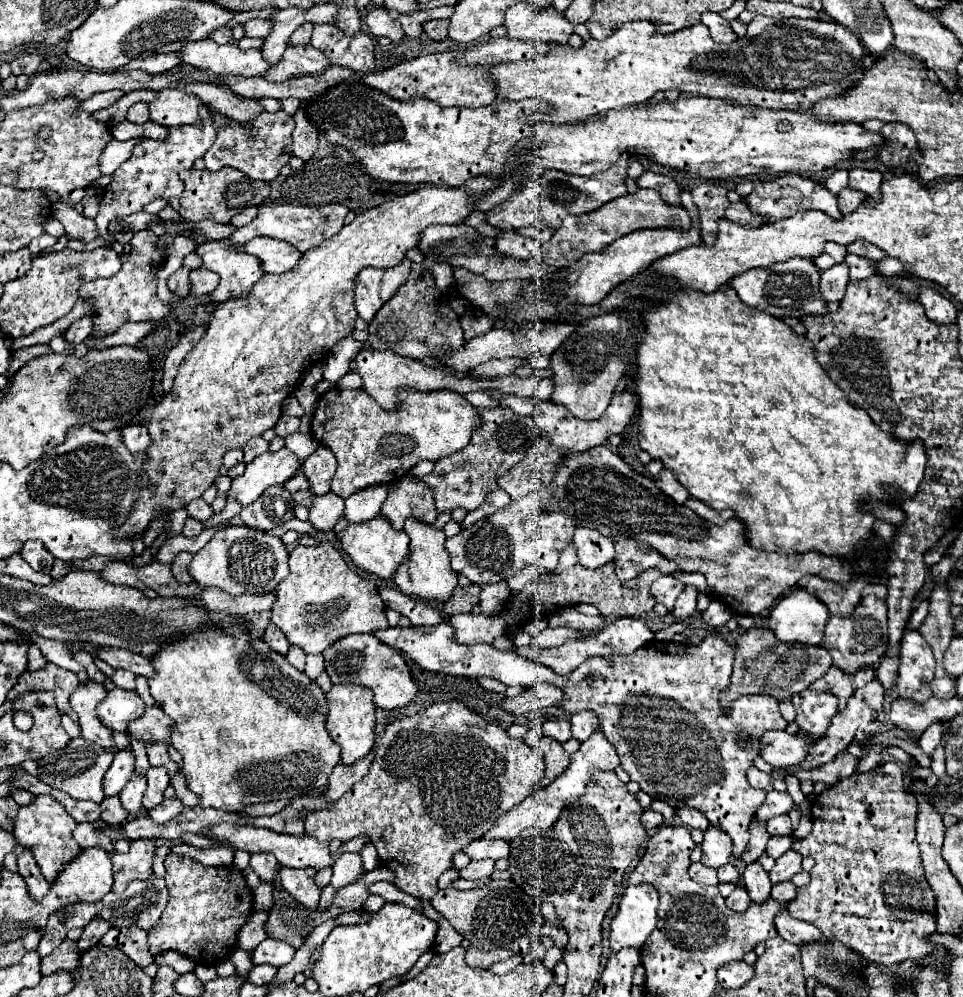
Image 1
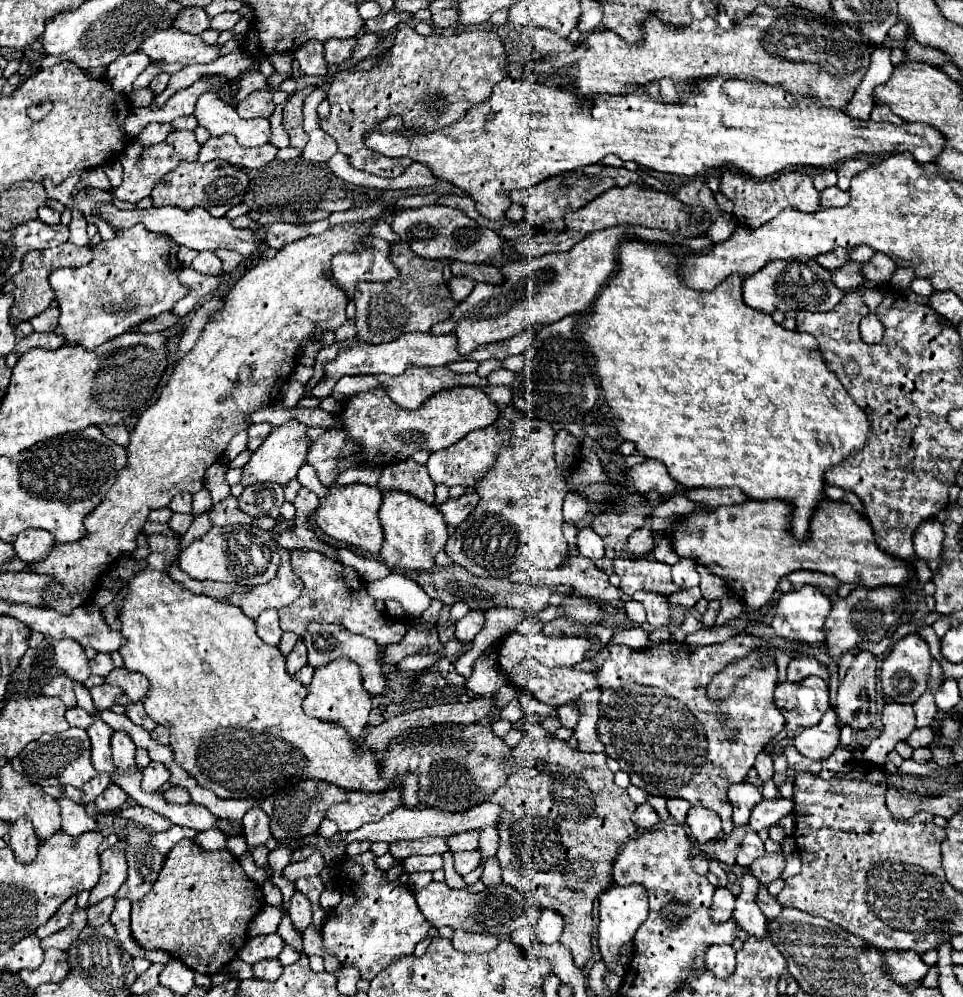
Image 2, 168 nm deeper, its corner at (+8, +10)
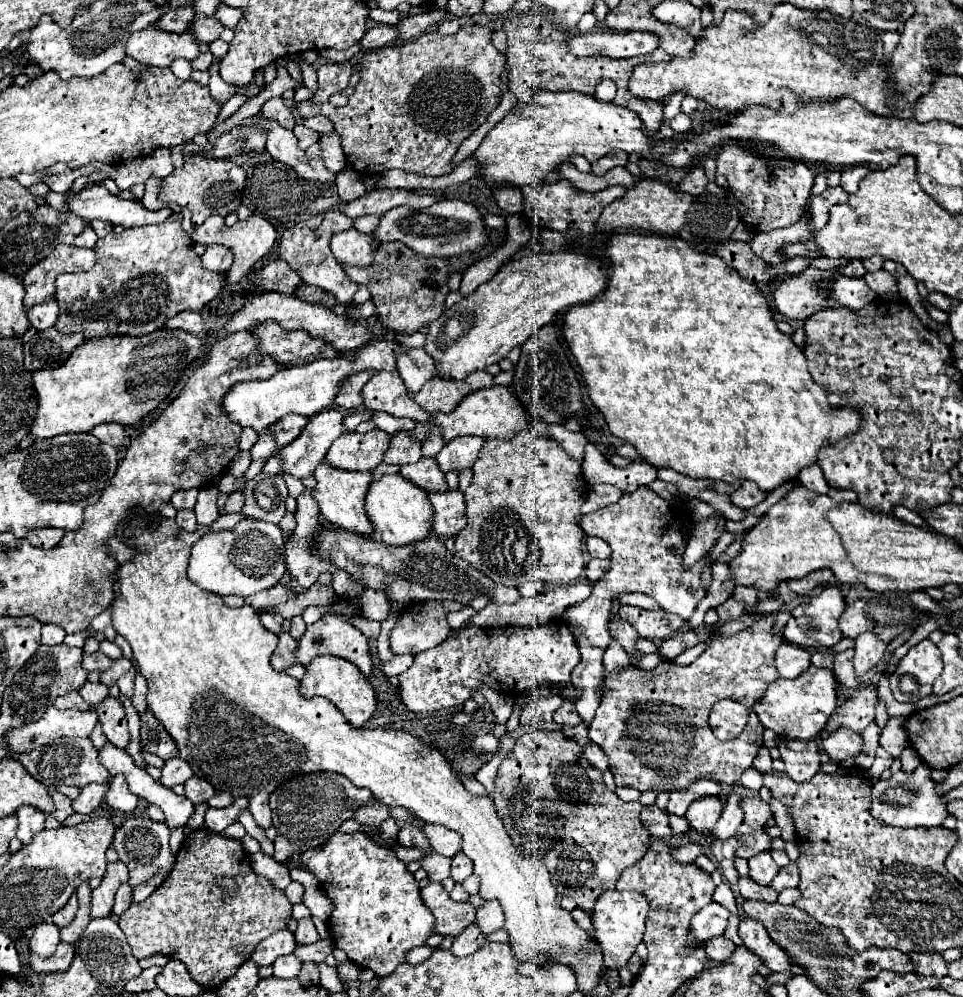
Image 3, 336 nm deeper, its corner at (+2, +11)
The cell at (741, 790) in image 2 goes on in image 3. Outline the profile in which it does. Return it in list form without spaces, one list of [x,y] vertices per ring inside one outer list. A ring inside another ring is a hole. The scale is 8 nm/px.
[[[730,793],[724,803],[724,811],[718,819],[718,823],[710,829],[710,835],[714,839],[730,839],[742,825],[742,809],[738,805],[738,799],[742,799],[740,793]]]

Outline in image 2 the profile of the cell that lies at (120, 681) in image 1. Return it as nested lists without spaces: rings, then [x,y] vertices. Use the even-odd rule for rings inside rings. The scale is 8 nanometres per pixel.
[[[98,654],[94,660],[90,660],[90,668],[92,668],[92,674],[96,674],[96,676],[110,674],[114,670],[110,654]]]

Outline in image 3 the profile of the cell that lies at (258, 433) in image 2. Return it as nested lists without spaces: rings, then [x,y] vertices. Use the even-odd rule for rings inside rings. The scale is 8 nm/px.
[[[286,415],[286,417],[282,417],[278,423],[272,425],[276,445],[278,447],[290,445],[302,433],[306,423],[308,423],[308,417],[302,417],[302,415]]]

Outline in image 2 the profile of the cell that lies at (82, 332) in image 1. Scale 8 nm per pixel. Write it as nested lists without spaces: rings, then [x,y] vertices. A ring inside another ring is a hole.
[[[54,304],[48,310],[44,310],[42,314],[38,314],[36,318],[32,318],[30,324],[36,332],[56,332],[58,318],[60,318],[60,308]]]

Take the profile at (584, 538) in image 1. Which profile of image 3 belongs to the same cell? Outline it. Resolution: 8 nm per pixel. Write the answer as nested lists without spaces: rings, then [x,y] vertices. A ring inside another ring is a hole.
[[[588,537],[586,539],[586,549],[590,553],[590,557],[598,557],[598,559],[608,559],[610,557],[610,545],[606,545],[606,541],[596,539],[596,537]]]

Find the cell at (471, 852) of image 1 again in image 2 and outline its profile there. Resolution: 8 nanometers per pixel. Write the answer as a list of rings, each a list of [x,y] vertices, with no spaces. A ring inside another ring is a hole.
[[[464,832],[448,838],[450,852],[466,852],[466,850],[478,850],[478,832]]]

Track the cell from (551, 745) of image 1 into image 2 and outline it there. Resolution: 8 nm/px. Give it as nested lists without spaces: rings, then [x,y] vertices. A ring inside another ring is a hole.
[[[530,724],[524,730],[520,744],[514,748],[514,758],[514,772],[490,798],[490,802],[502,804],[508,810],[496,826],[500,832],[498,864],[502,868],[502,880],[536,900],[542,908],[552,908],[562,914],[564,934],[558,942],[572,952],[574,964],[584,968],[592,956],[592,906],[596,896],[612,884],[612,866],[620,850],[638,832],[632,822],[636,804],[624,788],[614,784],[614,774],[606,766],[604,752],[586,754],[572,750],[564,740],[554,738],[538,724]]]

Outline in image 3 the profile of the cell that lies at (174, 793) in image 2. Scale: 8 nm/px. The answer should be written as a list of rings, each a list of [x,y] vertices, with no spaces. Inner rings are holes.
[[[192,777],[192,779],[188,779],[186,781],[186,797],[192,801],[192,803],[206,803],[210,797],[214,797],[216,795],[216,791],[214,791],[214,787],[206,781],[206,779],[202,779],[202,777]]]

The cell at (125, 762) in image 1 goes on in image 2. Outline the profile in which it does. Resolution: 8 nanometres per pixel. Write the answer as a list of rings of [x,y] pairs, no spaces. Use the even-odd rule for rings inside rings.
[[[106,772],[106,774],[98,774],[96,778],[88,780],[88,782],[84,784],[84,788],[82,788],[82,792],[84,792],[84,802],[82,802],[82,804],[90,804],[90,802],[94,802],[94,800],[106,790],[108,784],[110,784],[110,776],[108,776],[108,772]]]

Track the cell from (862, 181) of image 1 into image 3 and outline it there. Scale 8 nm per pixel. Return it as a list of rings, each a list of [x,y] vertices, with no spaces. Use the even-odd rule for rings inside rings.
[[[858,165],[858,167],[848,167],[848,169],[842,171],[840,187],[842,187],[846,193],[856,193],[860,179],[864,179],[866,175],[868,175],[868,169],[862,167],[862,165]]]

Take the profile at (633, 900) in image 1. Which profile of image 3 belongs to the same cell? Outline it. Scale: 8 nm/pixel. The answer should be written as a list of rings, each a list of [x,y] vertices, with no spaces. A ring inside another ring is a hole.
[[[604,891],[598,897],[590,917],[594,927],[594,939],[602,947],[606,967],[622,969],[628,963],[628,959],[634,955],[636,945],[642,943],[646,913],[648,913],[646,899],[636,891]]]

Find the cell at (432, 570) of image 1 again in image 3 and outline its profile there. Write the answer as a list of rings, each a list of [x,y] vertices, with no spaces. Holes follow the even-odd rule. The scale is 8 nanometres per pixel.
[[[386,473],[380,479],[372,479],[366,493],[366,515],[374,525],[376,537],[388,545],[396,545],[396,547],[408,545],[432,535],[430,533],[432,505],[426,497],[426,491],[414,485],[412,481],[406,481],[398,473],[396,475]]]

